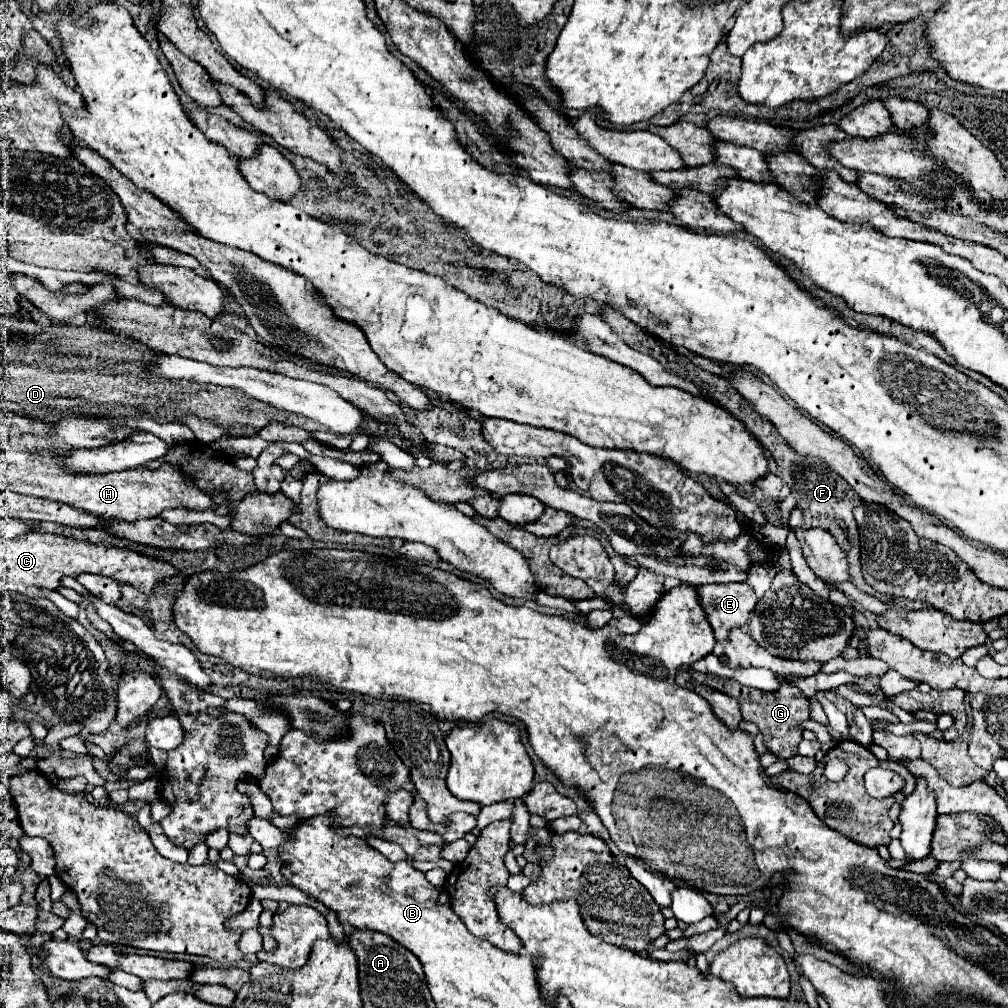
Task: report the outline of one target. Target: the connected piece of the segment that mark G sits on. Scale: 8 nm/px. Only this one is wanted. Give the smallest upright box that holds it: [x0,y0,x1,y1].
[709,674,809,760]

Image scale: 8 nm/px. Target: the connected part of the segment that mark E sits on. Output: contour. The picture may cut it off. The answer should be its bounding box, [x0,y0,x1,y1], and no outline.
[695,582,757,642]

